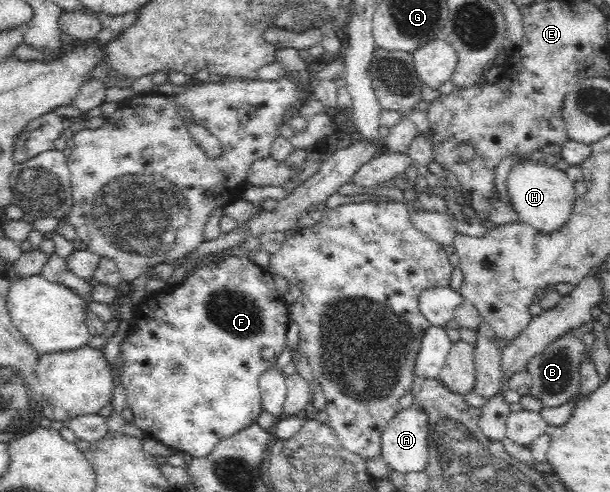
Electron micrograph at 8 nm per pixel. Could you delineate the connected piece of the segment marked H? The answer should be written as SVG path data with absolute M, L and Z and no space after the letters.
M519 157L508 172L506 181L509 204L523 223L549 234L561 228L570 218L576 196L574 182L567 171L548 166L540 160Z

